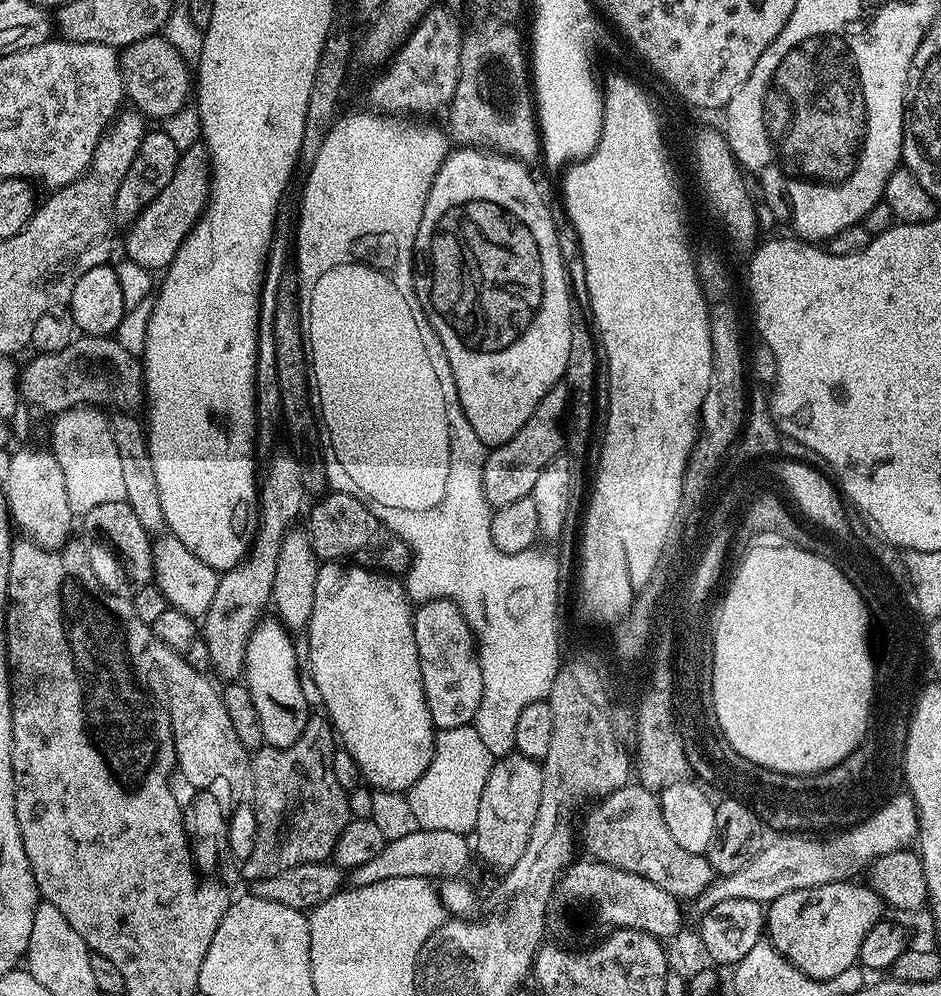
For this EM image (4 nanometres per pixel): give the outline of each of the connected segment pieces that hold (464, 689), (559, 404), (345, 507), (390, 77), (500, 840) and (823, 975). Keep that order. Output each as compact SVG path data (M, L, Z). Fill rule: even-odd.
M427 600L415 609L412 625L432 727L439 730L471 725L482 702L482 670L476 637L462 610L453 600Z
M567 387L551 388L546 398L538 402L534 414L530 414L522 430L518 430L518 434L514 434L510 442L500 444L487 453L480 490L489 506L493 509L501 508L510 502L518 502L518 498L532 495L534 482L538 482L538 474L542 474L544 467L562 451L562 445L566 440L562 421L569 408L570 397ZM560 419L562 419L561 424Z
M332 490L321 495L315 502L317 504L313 508L311 505L306 512L306 531L319 561L351 562L385 574L407 573L412 563L412 552L408 544L388 529L375 512L358 502L358 498Z
M433 7L414 25L408 39L392 53L387 61L384 73L368 88L368 100L371 107L380 114L408 114L404 112L436 112L447 109L452 102L452 95L458 86L460 73L460 55L464 45L465 29L460 29L456 21L457 13L447 7Z
M517 751L510 756L499 757L492 765L479 802L474 852L490 867L497 868L497 873L503 874L512 868L514 862L522 858L526 842L530 842L530 830L534 826L534 818L538 818L538 802L542 802L543 777L541 761L526 758Z
M839 880L838 882L830 882L822 886L810 886L806 890L790 890L788 894L782 894L774 901L771 901L766 908L766 940L778 950L778 954L786 957L790 963L798 970L802 970L802 974L806 974L815 980L829 980L830 978L838 978L838 974L842 974L842 970L853 967L859 961L860 947L862 946L862 938L866 938L866 934L876 925L882 918L882 901L875 894L867 894L868 896L852 896L851 883L848 880Z

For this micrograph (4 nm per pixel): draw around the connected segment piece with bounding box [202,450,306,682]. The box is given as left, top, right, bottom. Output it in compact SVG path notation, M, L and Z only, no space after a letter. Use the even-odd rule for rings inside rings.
M291 451L280 452L268 464L268 474L263 475L262 483L258 488L258 519L256 521L256 537L252 539L252 547L247 556L227 572L219 573L218 590L214 590L214 602L210 602L210 610L202 618L202 648L208 651L212 659L212 668L221 676L224 682L239 681L244 671L244 654L248 639L252 631L265 615L264 607L269 607L274 586L274 574L277 569L278 550L281 549L283 539L288 531L294 528L296 519L301 519L305 511L306 493L301 481L301 467Z

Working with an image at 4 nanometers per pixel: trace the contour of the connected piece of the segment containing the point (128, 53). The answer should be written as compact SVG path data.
M163 35L147 36L138 42L134 42L129 48L123 49L119 53L120 73L124 79L124 94L130 101L131 107L137 112L141 112L149 121L157 120L163 122L170 118L172 114L178 114L189 103L194 92L194 76L190 70L190 64L179 56L178 50L164 40Z

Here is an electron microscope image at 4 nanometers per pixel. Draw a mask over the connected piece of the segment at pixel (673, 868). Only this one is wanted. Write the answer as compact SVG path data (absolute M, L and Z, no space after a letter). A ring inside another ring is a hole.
M629 782L592 807L596 806L583 813L584 825L578 828L583 851L585 848L591 859L638 874L654 882L654 886L662 886L662 890L674 894L681 902L695 901L712 885L714 873L707 855L690 854L690 850L682 850L682 846L674 842L662 818L659 795L653 789Z

